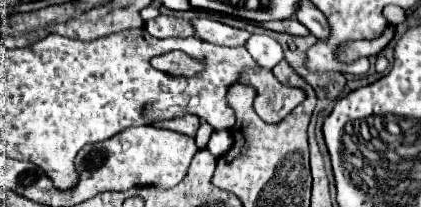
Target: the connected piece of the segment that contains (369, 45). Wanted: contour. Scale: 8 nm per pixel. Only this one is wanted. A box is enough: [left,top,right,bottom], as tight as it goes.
[353,25,395,59]

